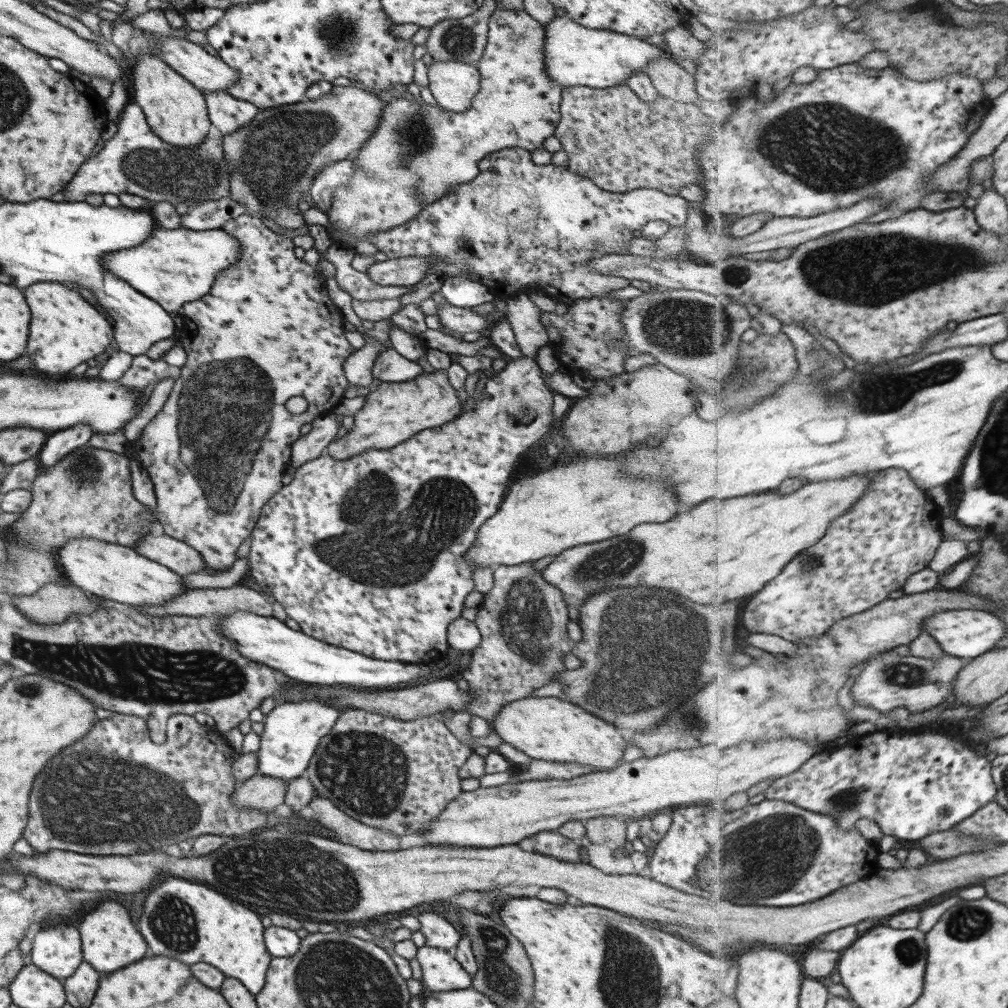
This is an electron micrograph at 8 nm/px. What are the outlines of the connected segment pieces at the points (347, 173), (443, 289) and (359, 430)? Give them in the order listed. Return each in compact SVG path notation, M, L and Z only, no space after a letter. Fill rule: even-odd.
M354 159L332 162L324 170L318 172L310 187L312 202L324 213L329 212L333 205L333 192L348 184L354 177Z
M445 276L439 290L447 302L462 308L480 306L486 302L492 302L495 295L487 286L469 278L458 276Z
M446 370L426 372L413 380L382 382L366 396L366 403L354 417L354 427L344 437L332 441L326 454L334 460L346 460L370 449L389 449L402 444L421 430L453 421L463 412L463 404L446 376Z

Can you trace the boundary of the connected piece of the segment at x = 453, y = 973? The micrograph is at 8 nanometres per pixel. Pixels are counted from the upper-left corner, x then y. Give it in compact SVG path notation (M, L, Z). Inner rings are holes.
M424 945L417 950L423 985L431 992L462 990L471 986L472 976L451 952Z

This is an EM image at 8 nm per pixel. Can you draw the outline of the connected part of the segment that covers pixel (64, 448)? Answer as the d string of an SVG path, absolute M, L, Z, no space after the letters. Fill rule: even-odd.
M82 425L71 426L50 434L36 457L40 464L40 469L52 466L67 454L86 445L94 434L95 432L91 426Z

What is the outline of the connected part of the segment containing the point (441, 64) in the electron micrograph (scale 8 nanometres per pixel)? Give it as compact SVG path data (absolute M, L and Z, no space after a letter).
M434 61L428 68L428 87L438 105L446 112L468 111L480 90L480 71L476 63Z

